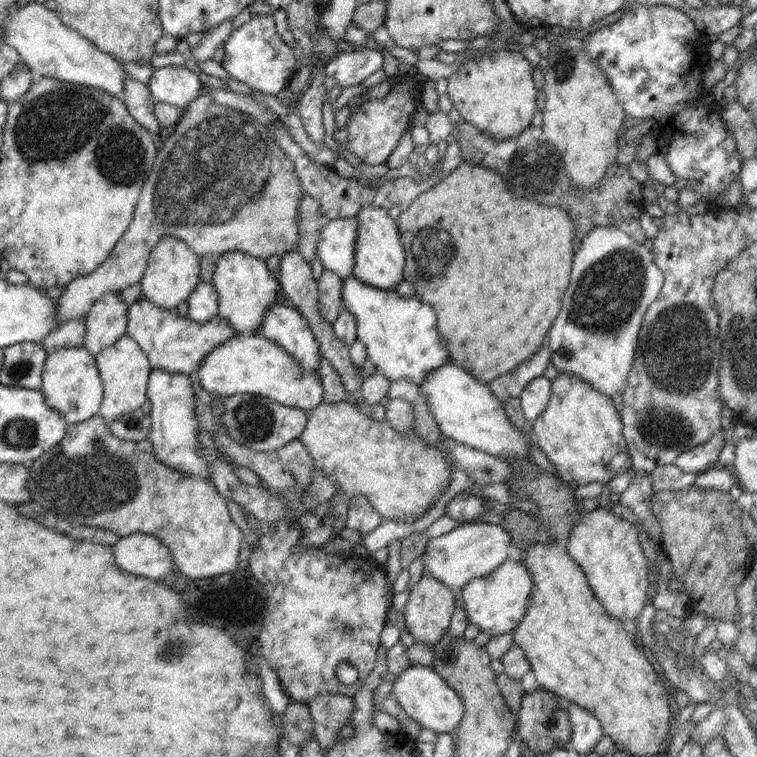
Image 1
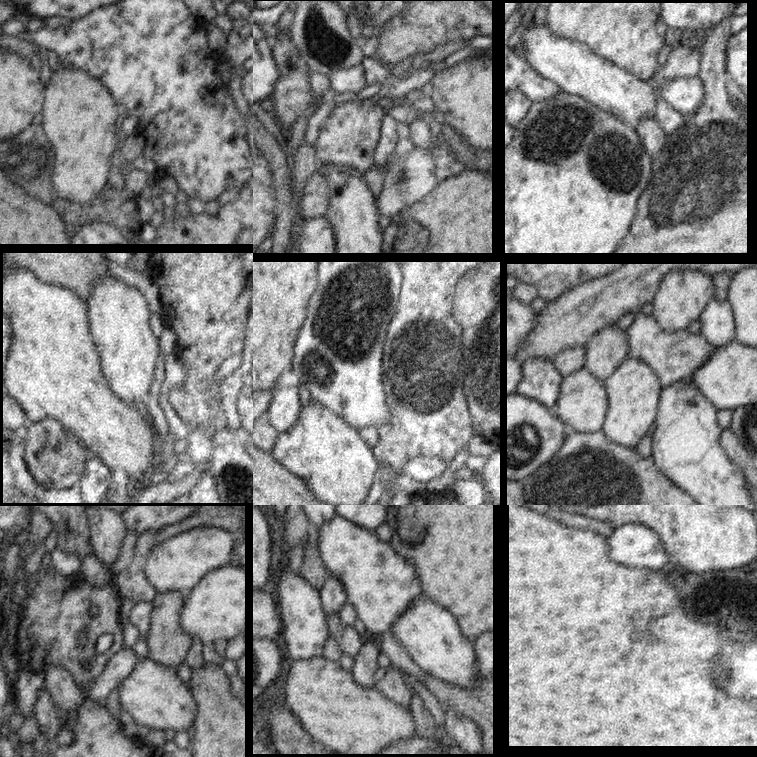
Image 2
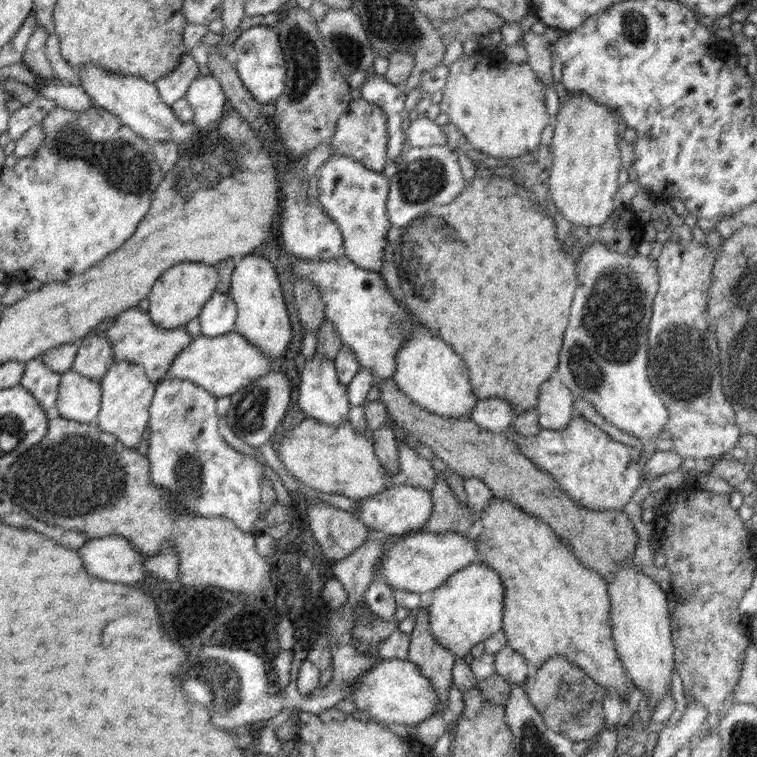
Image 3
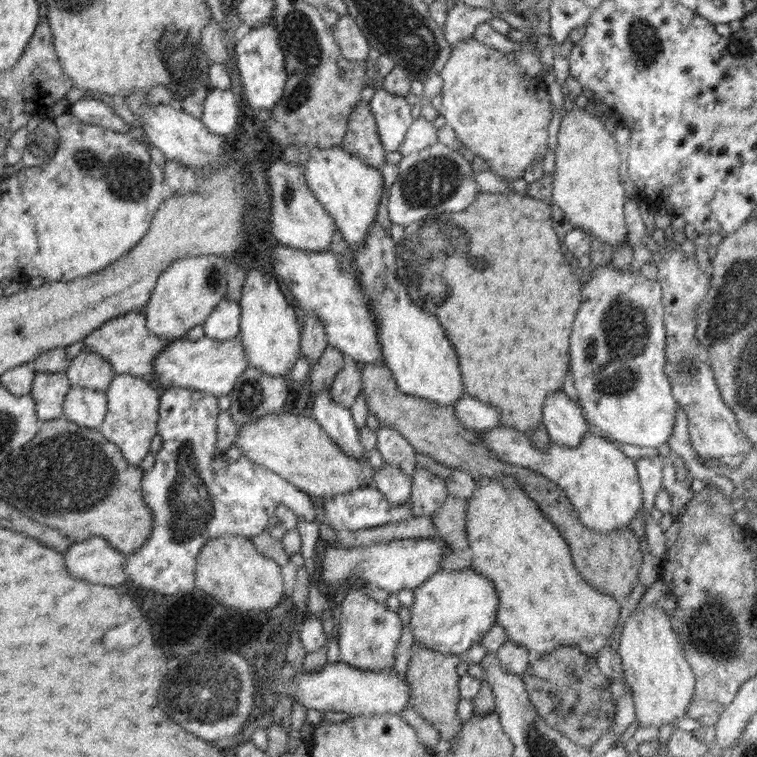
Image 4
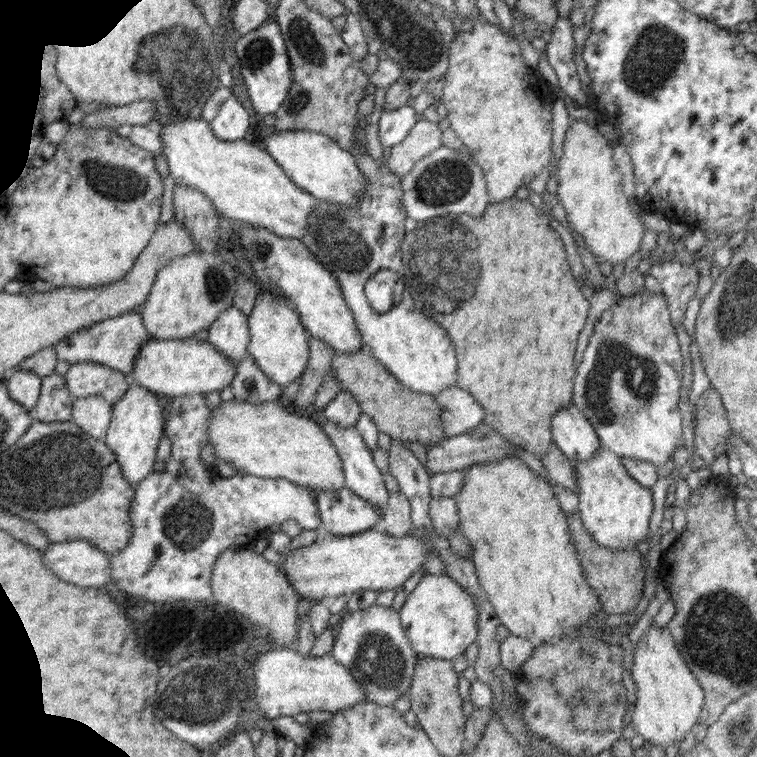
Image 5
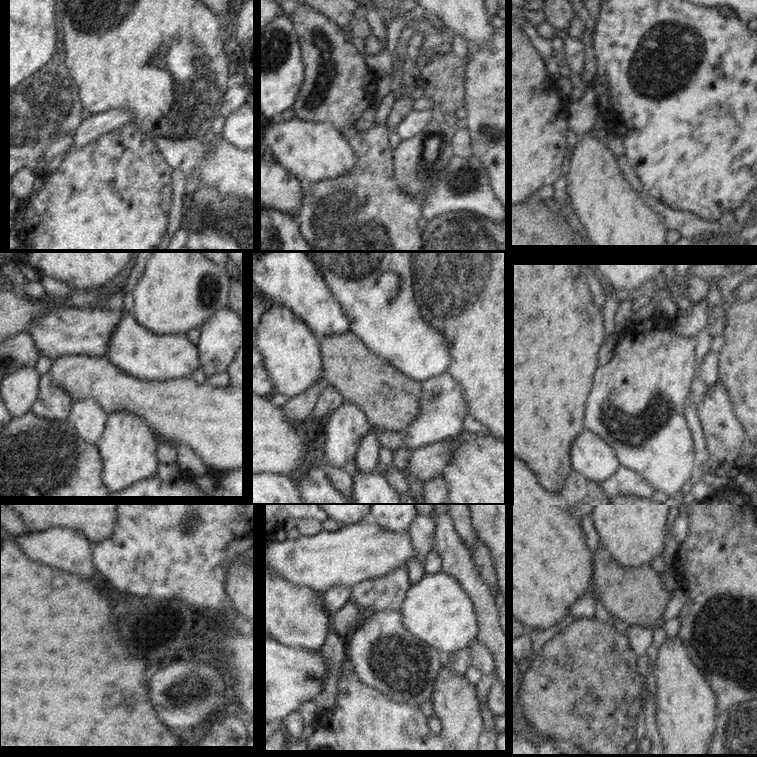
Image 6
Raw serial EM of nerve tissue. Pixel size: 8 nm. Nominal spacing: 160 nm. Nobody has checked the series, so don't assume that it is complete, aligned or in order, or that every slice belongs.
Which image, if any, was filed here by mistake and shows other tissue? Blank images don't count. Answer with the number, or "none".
none

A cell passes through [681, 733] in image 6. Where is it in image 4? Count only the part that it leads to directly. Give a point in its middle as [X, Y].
[663, 685]

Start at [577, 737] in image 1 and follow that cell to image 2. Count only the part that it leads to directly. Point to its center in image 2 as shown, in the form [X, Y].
[97, 477]

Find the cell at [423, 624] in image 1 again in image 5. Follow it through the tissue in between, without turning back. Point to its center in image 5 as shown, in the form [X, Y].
[434, 697]

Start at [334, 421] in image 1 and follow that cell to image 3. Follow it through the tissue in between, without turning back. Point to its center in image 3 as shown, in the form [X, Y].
[337, 460]

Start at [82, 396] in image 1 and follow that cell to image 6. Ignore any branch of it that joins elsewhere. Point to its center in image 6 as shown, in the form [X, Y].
[90, 419]

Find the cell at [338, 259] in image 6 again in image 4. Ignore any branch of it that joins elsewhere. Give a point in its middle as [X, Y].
[414, 346]

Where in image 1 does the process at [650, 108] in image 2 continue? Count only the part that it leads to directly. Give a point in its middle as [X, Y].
[45, 45]

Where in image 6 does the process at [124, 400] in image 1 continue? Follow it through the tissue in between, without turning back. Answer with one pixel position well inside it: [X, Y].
[130, 453]

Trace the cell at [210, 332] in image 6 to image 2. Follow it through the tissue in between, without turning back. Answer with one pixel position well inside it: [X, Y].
[717, 322]

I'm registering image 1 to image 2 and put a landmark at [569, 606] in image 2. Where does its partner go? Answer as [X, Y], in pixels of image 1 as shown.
[61, 618]

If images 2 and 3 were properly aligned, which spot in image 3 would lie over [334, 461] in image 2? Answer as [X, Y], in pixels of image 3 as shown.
[591, 452]

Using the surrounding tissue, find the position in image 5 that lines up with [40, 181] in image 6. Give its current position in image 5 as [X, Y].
[31, 184]

